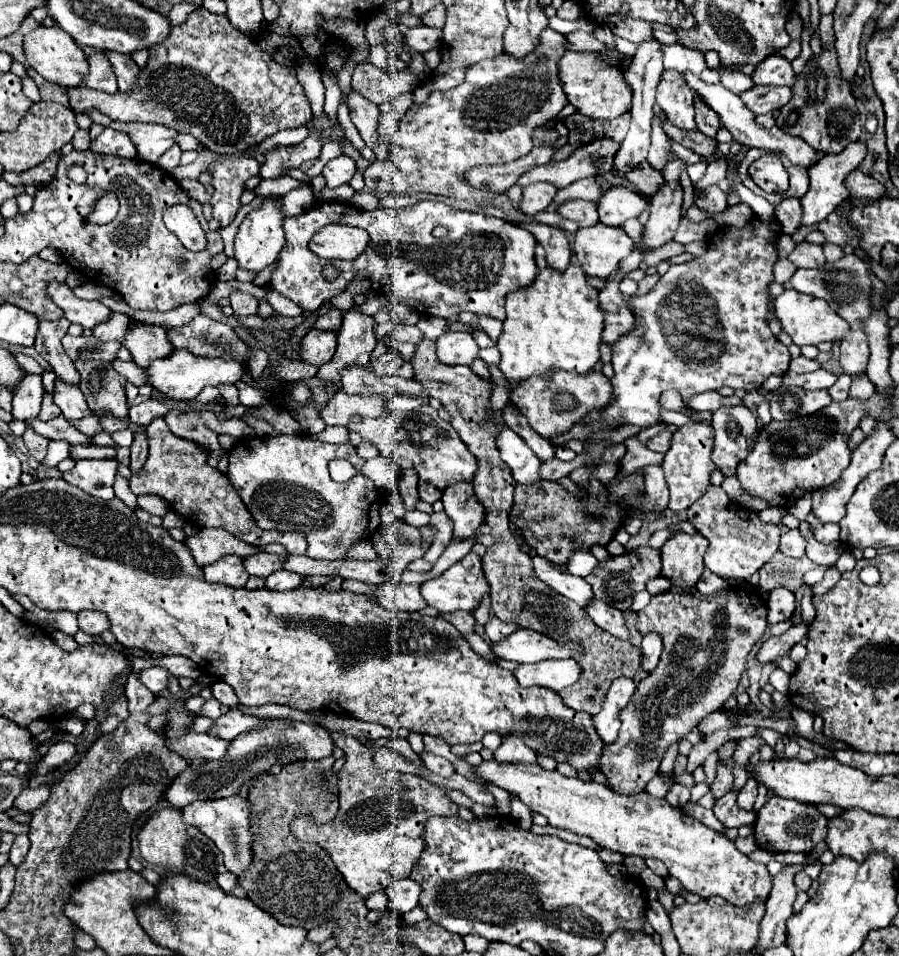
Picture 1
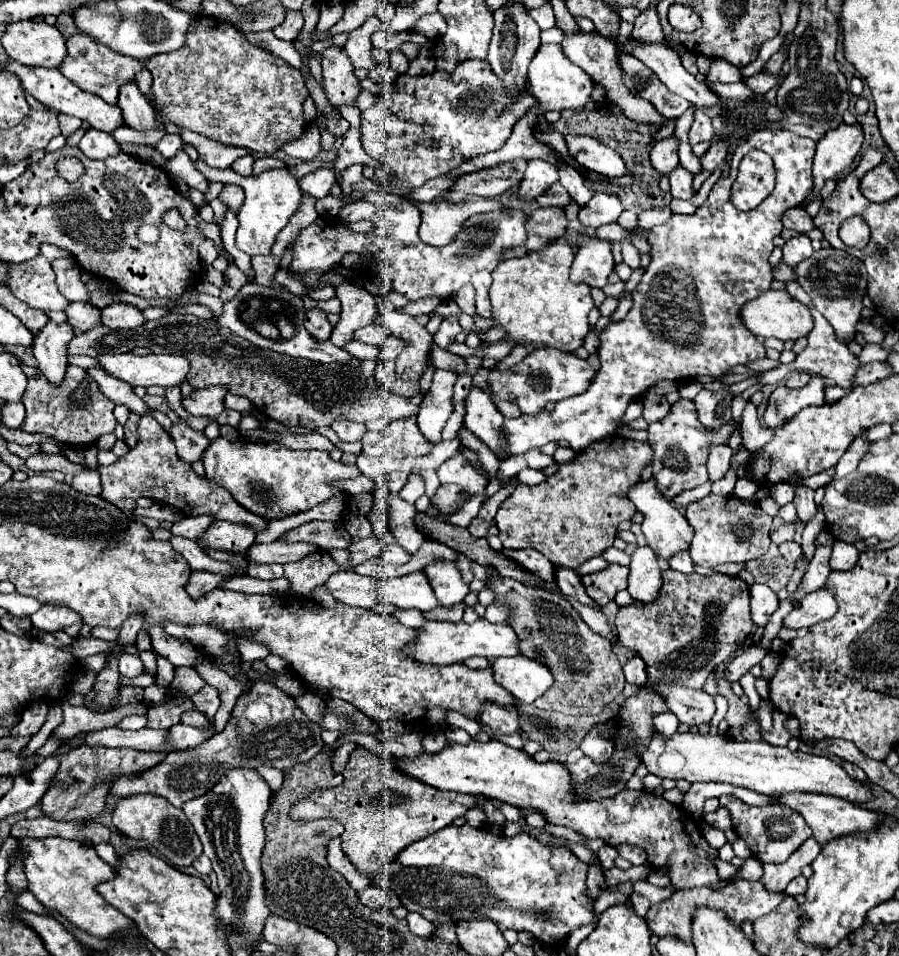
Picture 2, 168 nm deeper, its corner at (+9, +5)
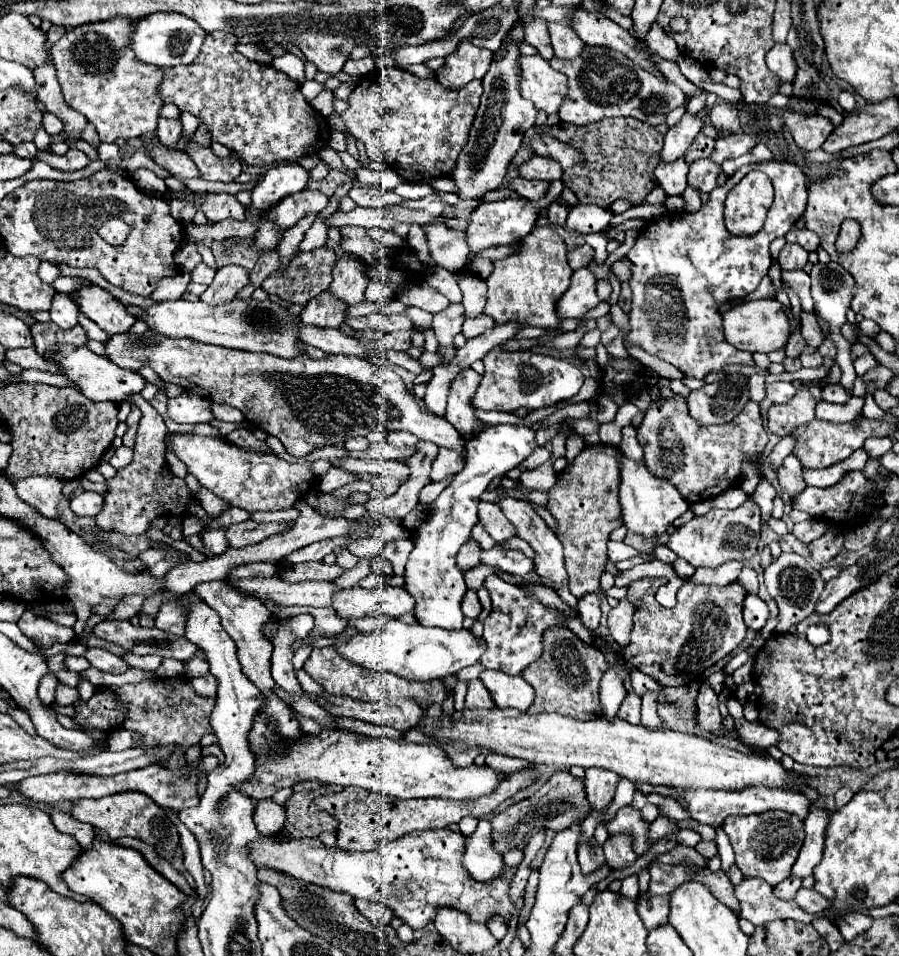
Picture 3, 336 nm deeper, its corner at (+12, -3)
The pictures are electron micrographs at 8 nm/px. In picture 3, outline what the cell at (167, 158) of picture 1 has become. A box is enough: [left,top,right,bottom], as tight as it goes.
[157,117,181,145]

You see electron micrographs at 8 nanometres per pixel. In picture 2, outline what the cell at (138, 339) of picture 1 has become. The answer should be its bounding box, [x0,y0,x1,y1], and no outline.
[102,303,146,329]

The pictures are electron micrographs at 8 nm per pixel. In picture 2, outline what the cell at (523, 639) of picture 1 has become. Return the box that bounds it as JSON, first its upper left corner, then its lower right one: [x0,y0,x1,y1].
[408,619,520,665]

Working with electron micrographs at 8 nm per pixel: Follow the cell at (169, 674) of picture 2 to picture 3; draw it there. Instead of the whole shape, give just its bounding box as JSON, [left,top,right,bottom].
[121,653,162,671]

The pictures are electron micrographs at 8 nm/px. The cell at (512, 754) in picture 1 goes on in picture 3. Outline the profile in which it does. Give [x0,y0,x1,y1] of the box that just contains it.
[465,679,493,709]

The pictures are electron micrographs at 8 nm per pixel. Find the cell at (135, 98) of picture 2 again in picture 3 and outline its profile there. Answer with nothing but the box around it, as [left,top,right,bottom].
[151,147,199,181]

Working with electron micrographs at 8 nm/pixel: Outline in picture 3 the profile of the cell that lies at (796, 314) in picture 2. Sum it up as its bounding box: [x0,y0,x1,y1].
[723,299,789,353]

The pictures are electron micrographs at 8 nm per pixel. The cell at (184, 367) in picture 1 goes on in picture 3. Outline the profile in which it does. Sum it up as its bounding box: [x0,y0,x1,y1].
[45,345,145,403]

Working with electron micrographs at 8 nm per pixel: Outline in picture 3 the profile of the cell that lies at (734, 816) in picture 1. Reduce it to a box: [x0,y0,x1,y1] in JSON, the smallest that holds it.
[695,841,719,861]

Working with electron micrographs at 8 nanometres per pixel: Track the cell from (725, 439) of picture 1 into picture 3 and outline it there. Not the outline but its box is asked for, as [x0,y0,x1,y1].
[687,375,749,425]

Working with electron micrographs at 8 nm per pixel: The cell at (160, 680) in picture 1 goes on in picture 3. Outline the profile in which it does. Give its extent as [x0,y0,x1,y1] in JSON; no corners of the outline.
[83,647,129,673]

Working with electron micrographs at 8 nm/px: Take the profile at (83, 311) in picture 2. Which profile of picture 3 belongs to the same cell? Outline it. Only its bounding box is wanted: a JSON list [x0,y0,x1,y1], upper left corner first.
[49,293,79,329]

